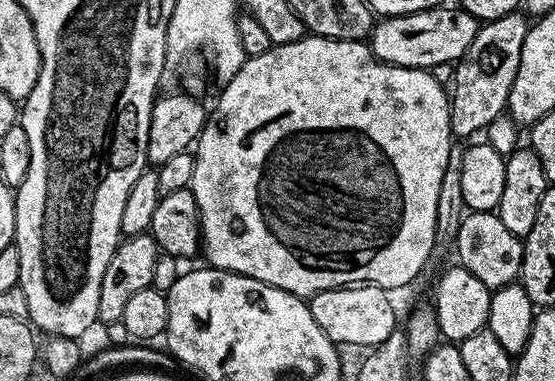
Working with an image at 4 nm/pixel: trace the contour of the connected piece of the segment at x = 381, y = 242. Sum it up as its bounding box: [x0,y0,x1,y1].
[191,33,455,297]

